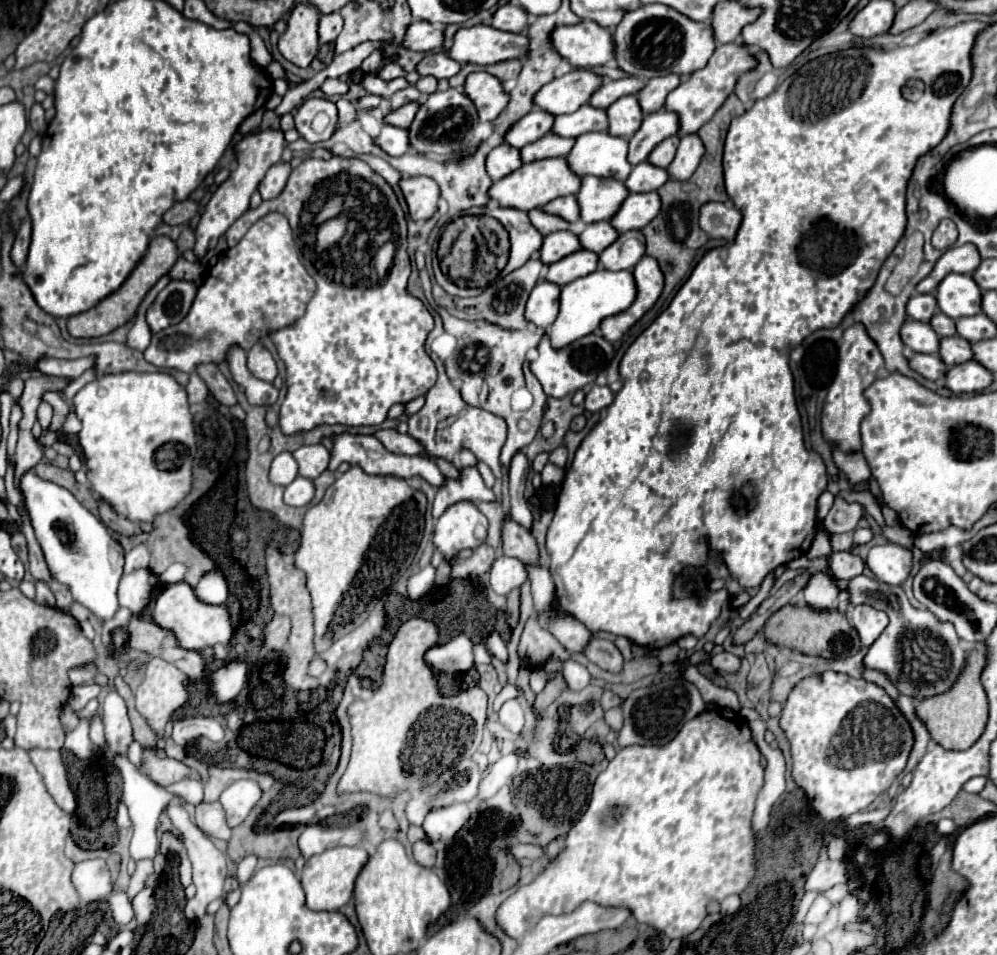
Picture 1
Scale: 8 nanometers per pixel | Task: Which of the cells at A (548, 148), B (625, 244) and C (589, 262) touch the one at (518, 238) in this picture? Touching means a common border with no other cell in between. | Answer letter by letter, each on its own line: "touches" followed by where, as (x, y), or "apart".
A: apart
B: apart
C: apart

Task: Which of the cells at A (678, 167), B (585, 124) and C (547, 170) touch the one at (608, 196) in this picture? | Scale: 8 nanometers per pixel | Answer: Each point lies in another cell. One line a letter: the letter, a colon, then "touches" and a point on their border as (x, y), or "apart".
A: apart
B: apart
C: touches (578, 185)

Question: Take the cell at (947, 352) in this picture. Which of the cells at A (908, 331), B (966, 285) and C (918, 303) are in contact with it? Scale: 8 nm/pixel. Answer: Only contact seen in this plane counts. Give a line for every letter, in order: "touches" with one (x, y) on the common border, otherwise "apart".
A: touches (938, 346)
B: apart
C: apart

